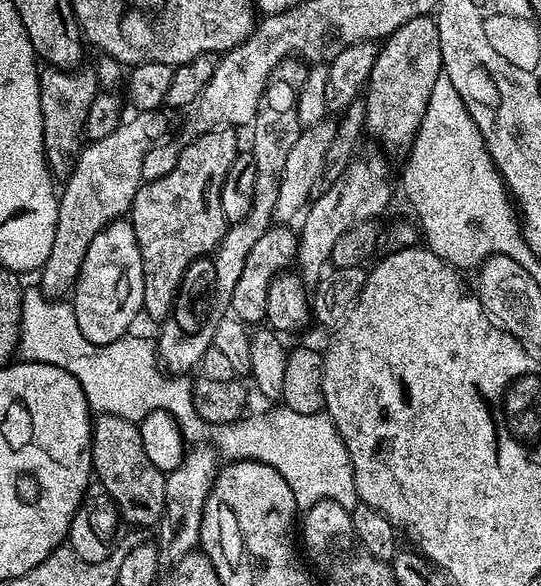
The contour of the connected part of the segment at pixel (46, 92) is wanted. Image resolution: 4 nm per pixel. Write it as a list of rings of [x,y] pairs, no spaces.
[[[54,66],[40,71],[43,152],[48,171],[59,180],[65,180],[75,169],[83,149],[86,118],[99,91],[96,74],[81,66],[77,69],[61,69]]]

